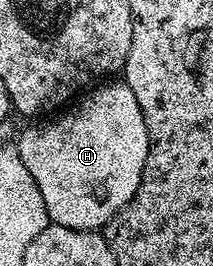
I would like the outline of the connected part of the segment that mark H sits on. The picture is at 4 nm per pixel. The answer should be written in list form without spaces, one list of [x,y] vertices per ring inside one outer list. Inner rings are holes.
[[[110,80],[95,85],[89,94],[90,98],[84,99],[75,110],[67,109],[62,112],[67,114],[54,116],[59,118],[51,117],[27,125],[30,127],[17,135],[16,145],[20,160],[24,160],[24,168],[28,168],[32,180],[36,180],[36,188],[40,188],[40,196],[44,196],[44,208],[51,223],[73,230],[98,232],[130,203],[132,196],[136,196],[136,188],[140,188],[144,164],[150,151],[150,130],[144,124],[140,104],[136,96],[132,96],[132,88],[128,88],[125,81]]]

